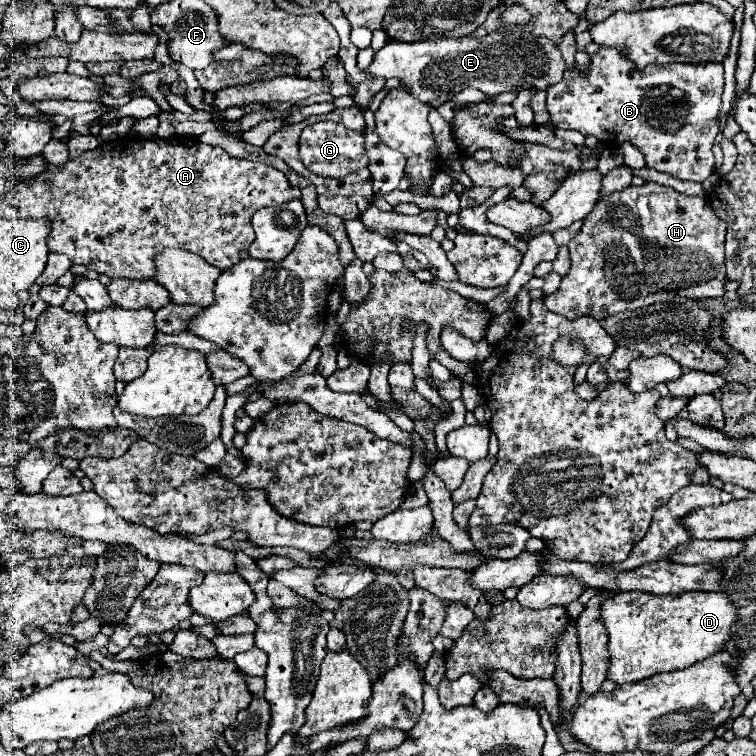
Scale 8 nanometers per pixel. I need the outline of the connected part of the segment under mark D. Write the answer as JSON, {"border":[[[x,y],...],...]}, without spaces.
{"border":[[[599,590],[605,594],[601,602],[601,618],[609,632],[609,654],[611,666],[607,678],[625,684],[625,682],[639,682],[659,672],[681,670],[695,662],[705,660],[707,656],[723,650],[723,644],[731,640],[731,626],[739,620],[737,604],[731,604],[727,592],[685,592],[685,594],[667,594],[667,596],[653,596],[647,592],[611,592]]]}

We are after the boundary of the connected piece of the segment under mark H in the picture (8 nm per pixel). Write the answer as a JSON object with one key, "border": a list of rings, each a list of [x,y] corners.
{"border":[[[645,182],[643,186],[627,186],[611,196],[599,198],[595,208],[583,220],[583,228],[569,240],[571,270],[563,276],[559,292],[545,298],[547,310],[575,320],[583,314],[591,314],[599,320],[619,314],[623,310],[637,310],[655,302],[679,300],[679,298],[715,298],[723,296],[725,264],[723,242],[725,222],[719,220],[711,204],[699,196],[685,196],[671,186],[657,182]]]}

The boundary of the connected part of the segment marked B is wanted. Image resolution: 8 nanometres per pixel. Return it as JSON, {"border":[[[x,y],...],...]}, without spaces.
{"border":[[[601,48],[599,70],[597,54],[593,54],[587,72],[579,72],[579,68],[567,70],[563,80],[547,90],[547,110],[551,114],[551,122],[557,128],[573,128],[581,134],[593,134],[599,142],[605,144],[621,144],[631,140],[643,152],[647,168],[665,172],[679,180],[703,182],[715,170],[711,146],[719,134],[717,114],[721,108],[721,94],[723,64],[663,64],[647,66],[645,70],[627,70],[627,58],[617,54],[617,48]]]}

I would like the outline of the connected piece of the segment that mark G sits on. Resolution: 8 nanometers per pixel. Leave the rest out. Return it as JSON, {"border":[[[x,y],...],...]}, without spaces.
{"border":[[[315,122],[313,126],[307,126],[301,132],[299,156],[313,174],[323,178],[343,178],[347,172],[356,172],[369,163],[363,152],[363,134],[353,132],[337,122]]]}

